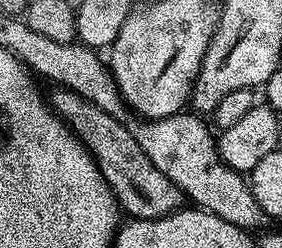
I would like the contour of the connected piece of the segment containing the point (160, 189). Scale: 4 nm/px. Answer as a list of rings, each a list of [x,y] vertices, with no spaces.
[[[58,88],[56,92],[51,100],[52,108],[93,156],[93,162],[115,195],[117,208],[122,214],[139,221],[150,221],[176,213],[186,204],[187,198],[181,189],[175,187],[175,183],[171,183],[171,179],[167,179],[167,175],[163,175],[163,171],[159,171],[159,167],[155,167],[147,155],[143,155],[143,147],[135,143],[124,120],[107,115],[107,111],[95,107],[69,89]]]

